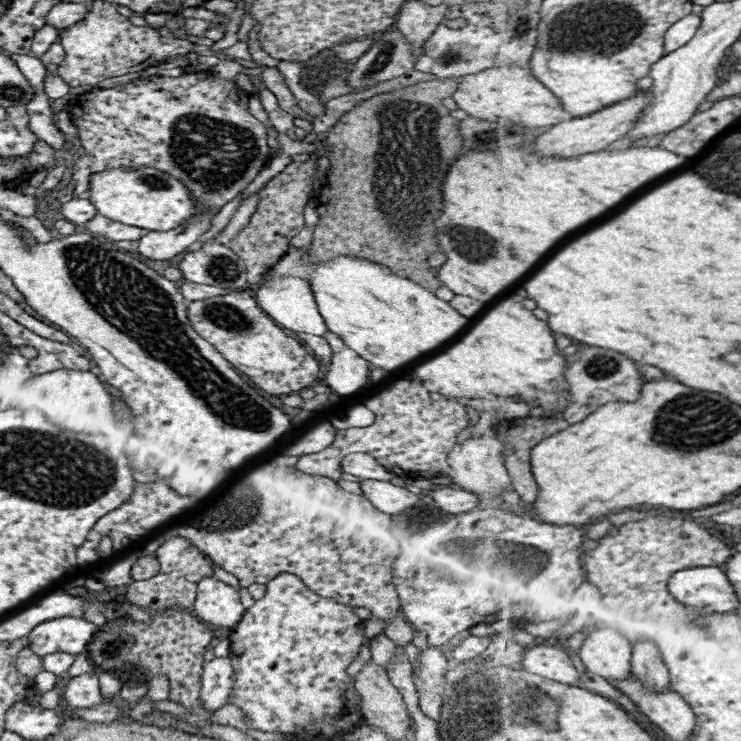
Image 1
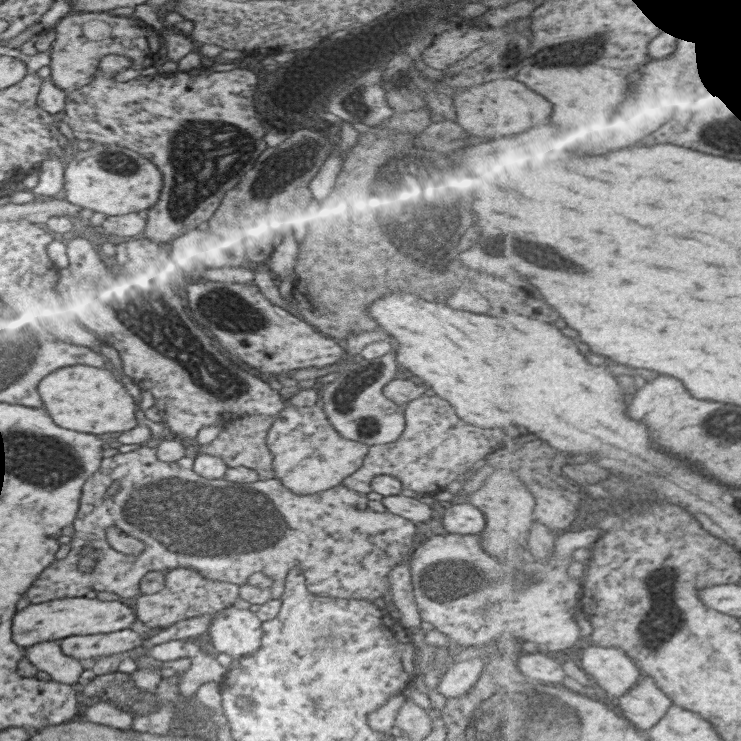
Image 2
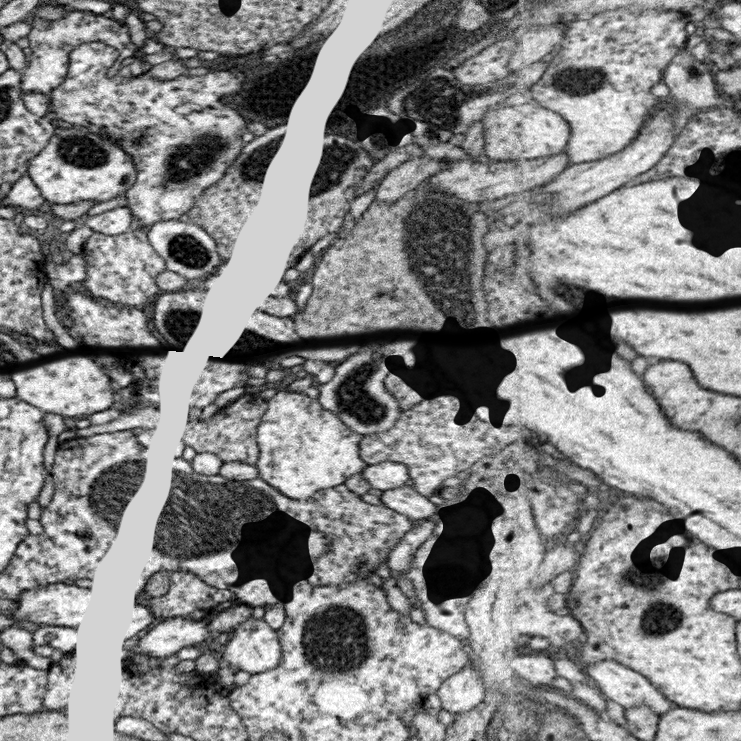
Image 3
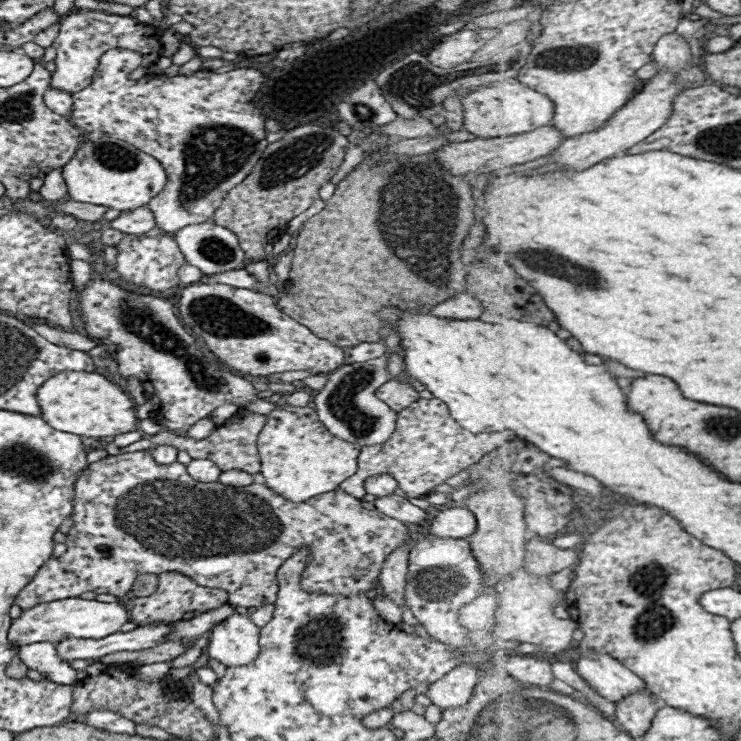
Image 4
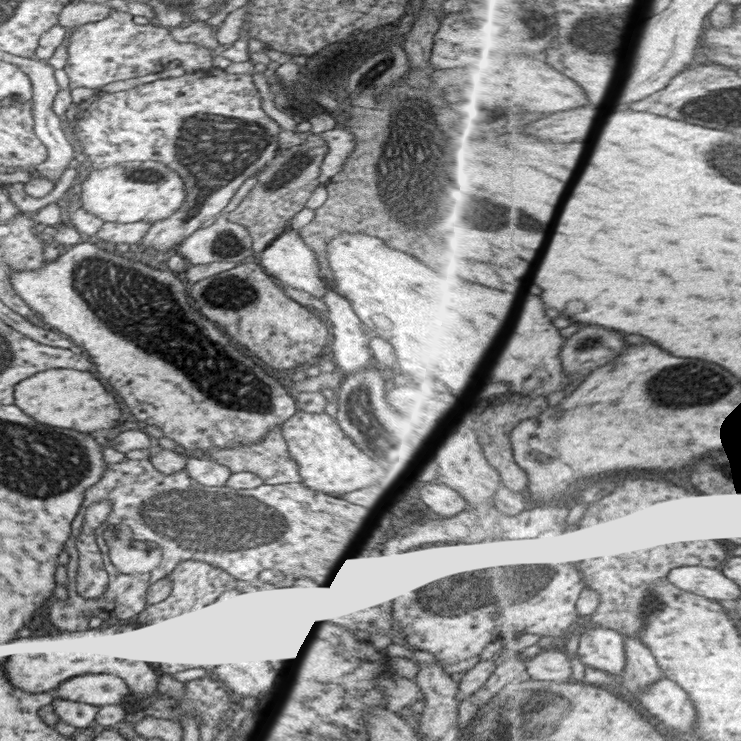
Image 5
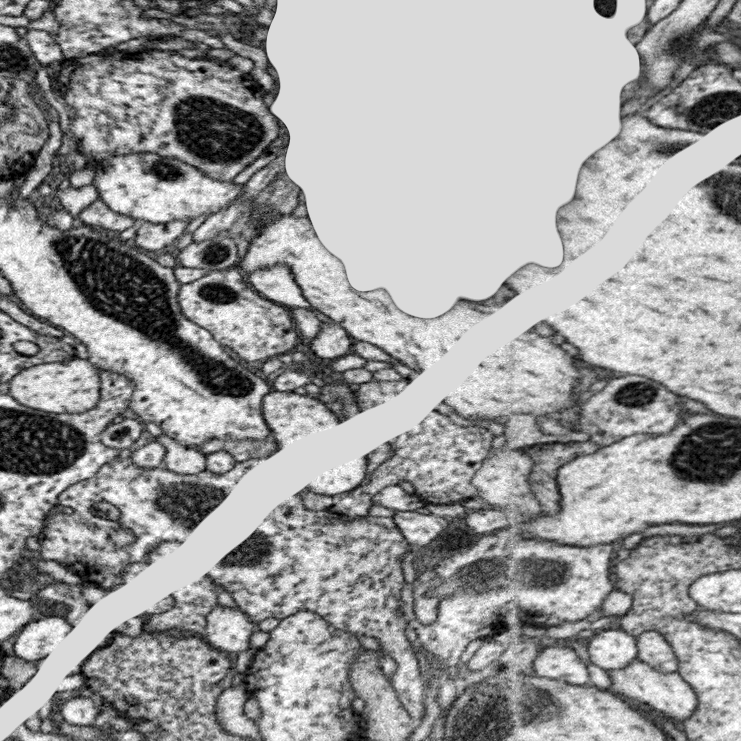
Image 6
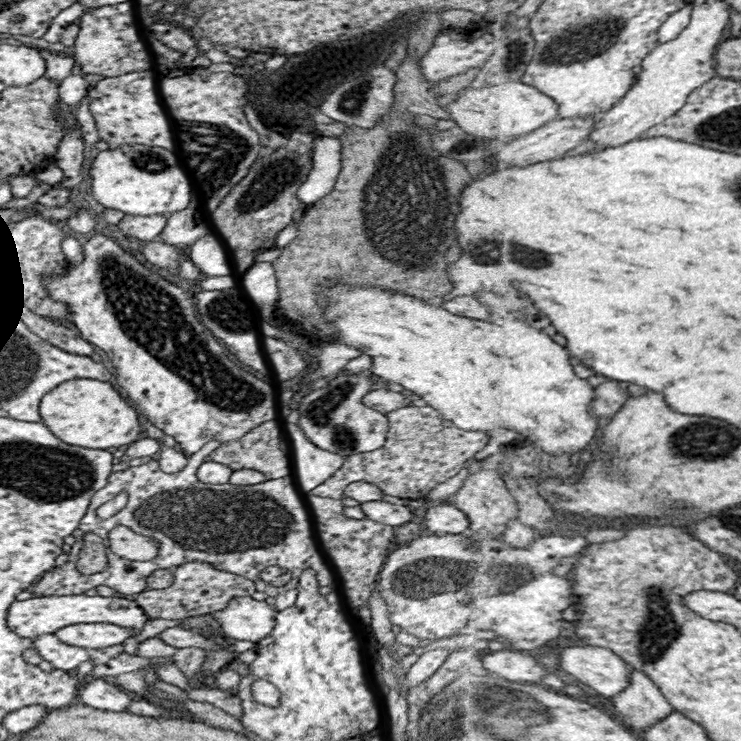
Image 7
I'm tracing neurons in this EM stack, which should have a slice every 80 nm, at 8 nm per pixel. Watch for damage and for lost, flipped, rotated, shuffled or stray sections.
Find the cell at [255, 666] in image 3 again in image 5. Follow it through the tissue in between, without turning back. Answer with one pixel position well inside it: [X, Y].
[245, 672]

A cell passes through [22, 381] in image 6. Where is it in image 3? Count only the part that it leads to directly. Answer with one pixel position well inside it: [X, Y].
[64, 381]

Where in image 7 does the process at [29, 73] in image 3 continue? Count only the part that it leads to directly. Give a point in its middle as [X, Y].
[122, 37]

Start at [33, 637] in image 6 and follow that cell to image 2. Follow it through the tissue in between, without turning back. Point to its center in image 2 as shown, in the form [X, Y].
[96, 646]

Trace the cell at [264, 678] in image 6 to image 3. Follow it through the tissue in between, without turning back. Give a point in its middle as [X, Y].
[348, 667]

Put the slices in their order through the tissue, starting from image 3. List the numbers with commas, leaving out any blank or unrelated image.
3, 4, 2, 7, 5, 1, 6

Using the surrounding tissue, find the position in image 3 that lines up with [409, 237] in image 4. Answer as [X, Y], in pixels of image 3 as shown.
[428, 262]

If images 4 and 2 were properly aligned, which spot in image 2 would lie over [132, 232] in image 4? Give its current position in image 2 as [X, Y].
[126, 234]

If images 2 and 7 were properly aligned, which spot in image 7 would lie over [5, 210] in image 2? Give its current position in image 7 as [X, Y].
[25, 210]

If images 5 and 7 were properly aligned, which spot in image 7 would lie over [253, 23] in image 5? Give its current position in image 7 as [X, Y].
[235, 22]

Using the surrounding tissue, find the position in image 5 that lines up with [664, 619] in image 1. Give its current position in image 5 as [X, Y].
[667, 604]

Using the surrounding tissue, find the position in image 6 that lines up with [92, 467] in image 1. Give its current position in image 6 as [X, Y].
[63, 439]

